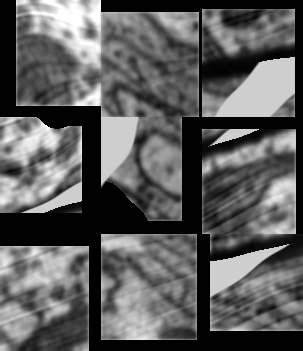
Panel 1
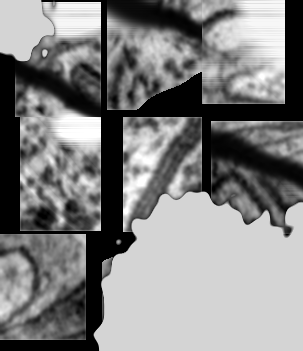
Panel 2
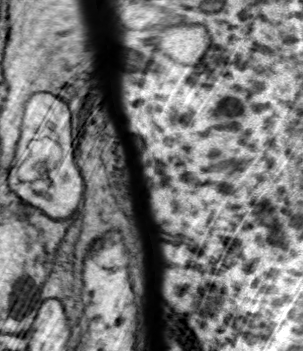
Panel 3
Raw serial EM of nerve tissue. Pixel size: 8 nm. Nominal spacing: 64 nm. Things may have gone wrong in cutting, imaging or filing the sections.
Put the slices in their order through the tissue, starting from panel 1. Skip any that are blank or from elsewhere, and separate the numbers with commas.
1, 2, 3

